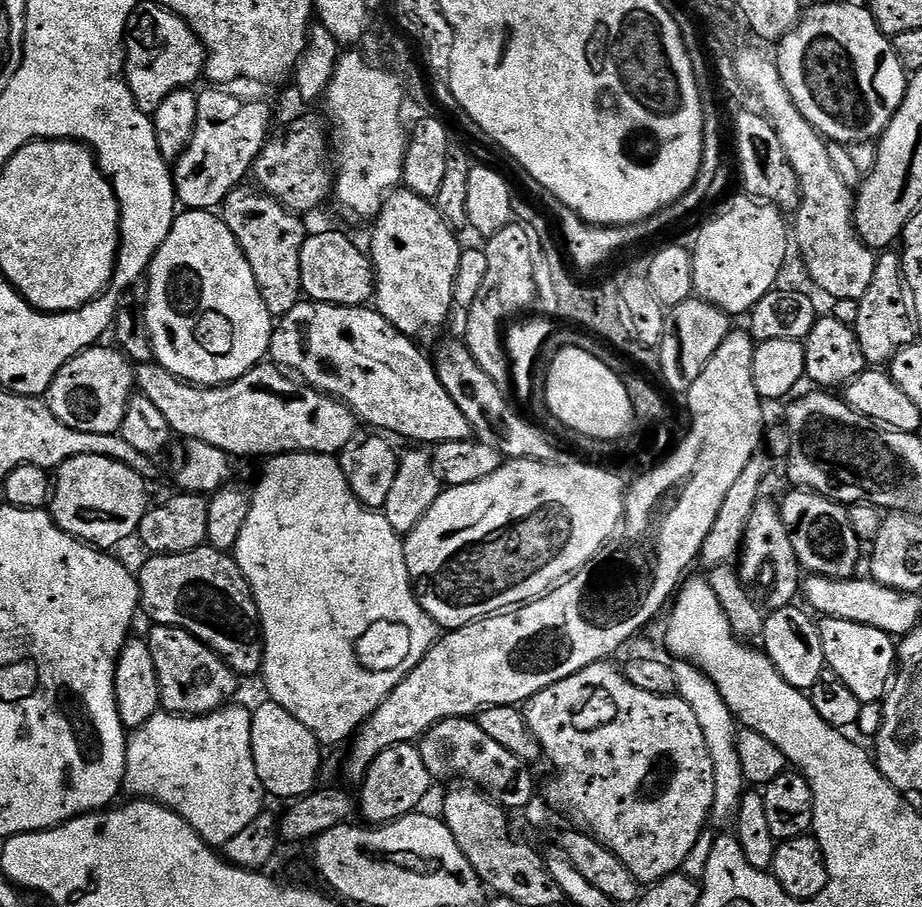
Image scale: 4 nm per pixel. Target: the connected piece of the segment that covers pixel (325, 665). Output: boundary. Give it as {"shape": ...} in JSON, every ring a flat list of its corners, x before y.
{"shape":[[287,452,285,456,274,456,267,461,264,477,251,493,250,514,246,518,246,526,242,526,242,534,238,534,238,542,234,549,236,565,248,579,252,588,252,597,256,600,260,615,260,628,264,631,264,688,269,692,271,703,282,706,314,738,321,746,340,744,351,741,368,719,376,713,378,706,392,693,394,686,402,682,422,662,422,658,438,639,438,625,424,613,424,607,417,600,412,587,412,579,404,557,404,540,401,533,395,532,383,511,367,508,350,490,346,474,342,470,339,459,335,455,323,456,317,452]]}

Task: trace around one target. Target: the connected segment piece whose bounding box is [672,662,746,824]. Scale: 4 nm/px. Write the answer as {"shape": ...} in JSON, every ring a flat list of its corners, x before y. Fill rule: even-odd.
{"shape":[[687,662,672,664,674,678,676,679,676,695,694,710,694,718,698,718,698,726,702,726,702,738,706,738,706,746,710,750,710,758,714,762,714,806,712,807,711,819,724,824,733,819,740,799,746,791,746,781,742,774,742,762,738,758,738,721,733,716,730,706,719,693,718,686,707,676,700,667]]}

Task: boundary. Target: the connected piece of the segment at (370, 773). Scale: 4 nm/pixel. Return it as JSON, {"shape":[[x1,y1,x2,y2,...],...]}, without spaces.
{"shape":[[415,743,399,744,377,754,362,777,363,784,360,796,358,792,359,815,364,815,369,825,379,826,401,820,409,812,417,811,434,785,434,777,430,770,426,770,426,762,422,762,422,754]]}

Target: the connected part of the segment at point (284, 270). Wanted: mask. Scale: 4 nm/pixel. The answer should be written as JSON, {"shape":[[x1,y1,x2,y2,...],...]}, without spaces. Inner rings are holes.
{"shape":[[241,186,232,189,222,205,222,219,234,234,242,254,246,254,246,262,250,262,250,270,254,270,254,282,258,282,258,290,262,294,262,302,266,302,266,310,270,310,273,318,290,314,296,304,301,303,302,270,300,269,300,255,304,239,310,235,309,229,304,229,304,224,299,215,283,208,272,196,257,190,255,187]]}

